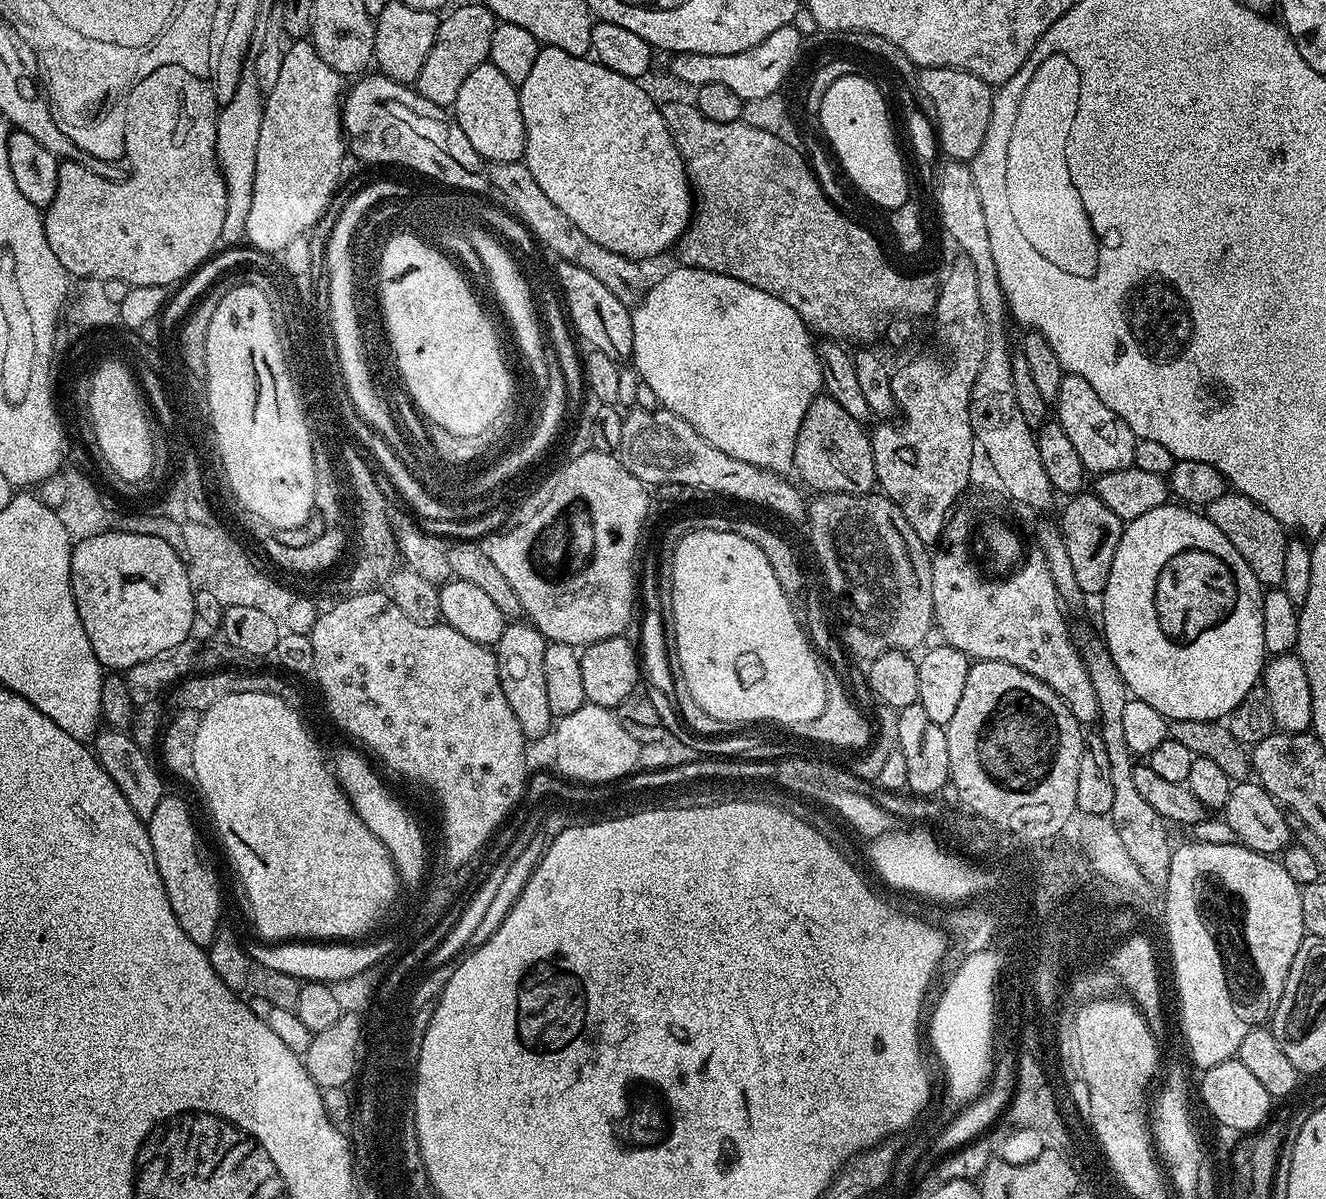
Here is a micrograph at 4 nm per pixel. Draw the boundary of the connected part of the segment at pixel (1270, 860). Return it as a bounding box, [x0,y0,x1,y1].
[1164,841,1305,1069]

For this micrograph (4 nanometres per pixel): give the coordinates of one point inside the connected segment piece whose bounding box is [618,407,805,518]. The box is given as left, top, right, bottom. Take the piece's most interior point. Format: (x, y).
(658, 447)

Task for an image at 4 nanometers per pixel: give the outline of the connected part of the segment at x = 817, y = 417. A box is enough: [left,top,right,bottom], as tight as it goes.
[792,394,877,495]

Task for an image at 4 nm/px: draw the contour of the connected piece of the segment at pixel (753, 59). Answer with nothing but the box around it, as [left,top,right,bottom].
[671,26,802,101]

